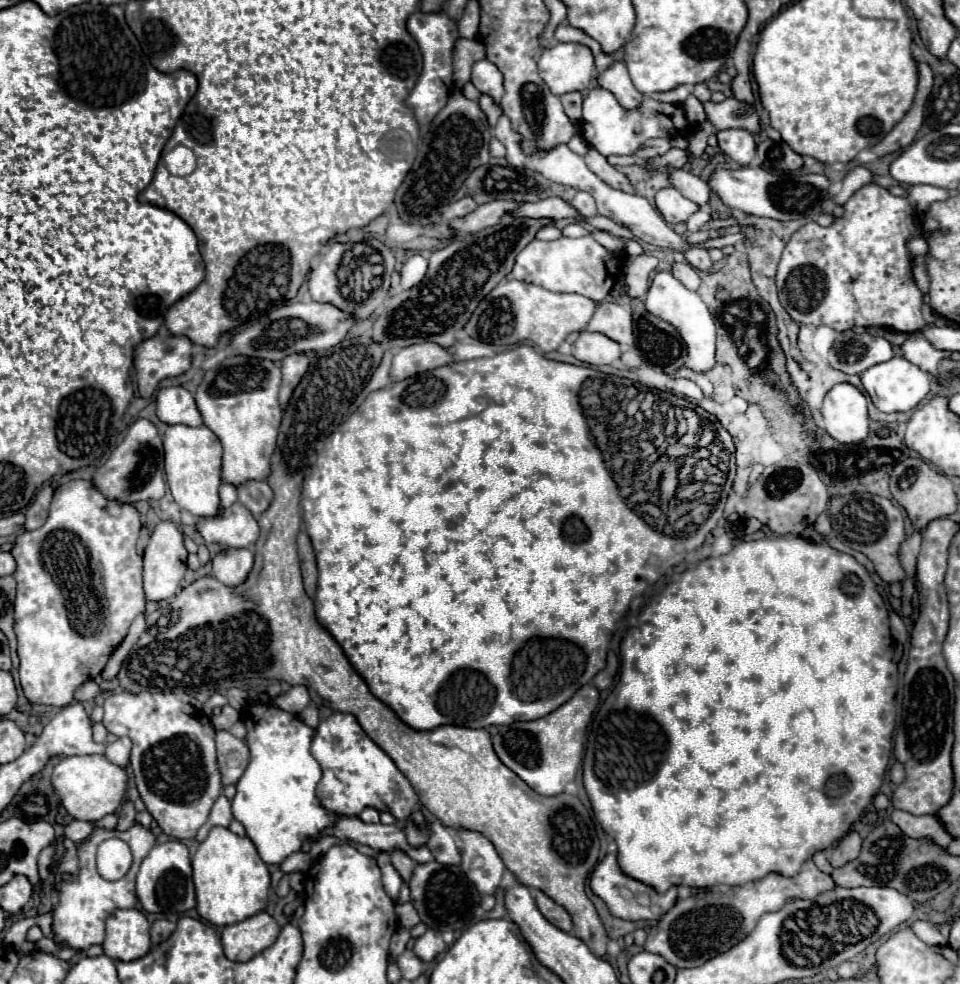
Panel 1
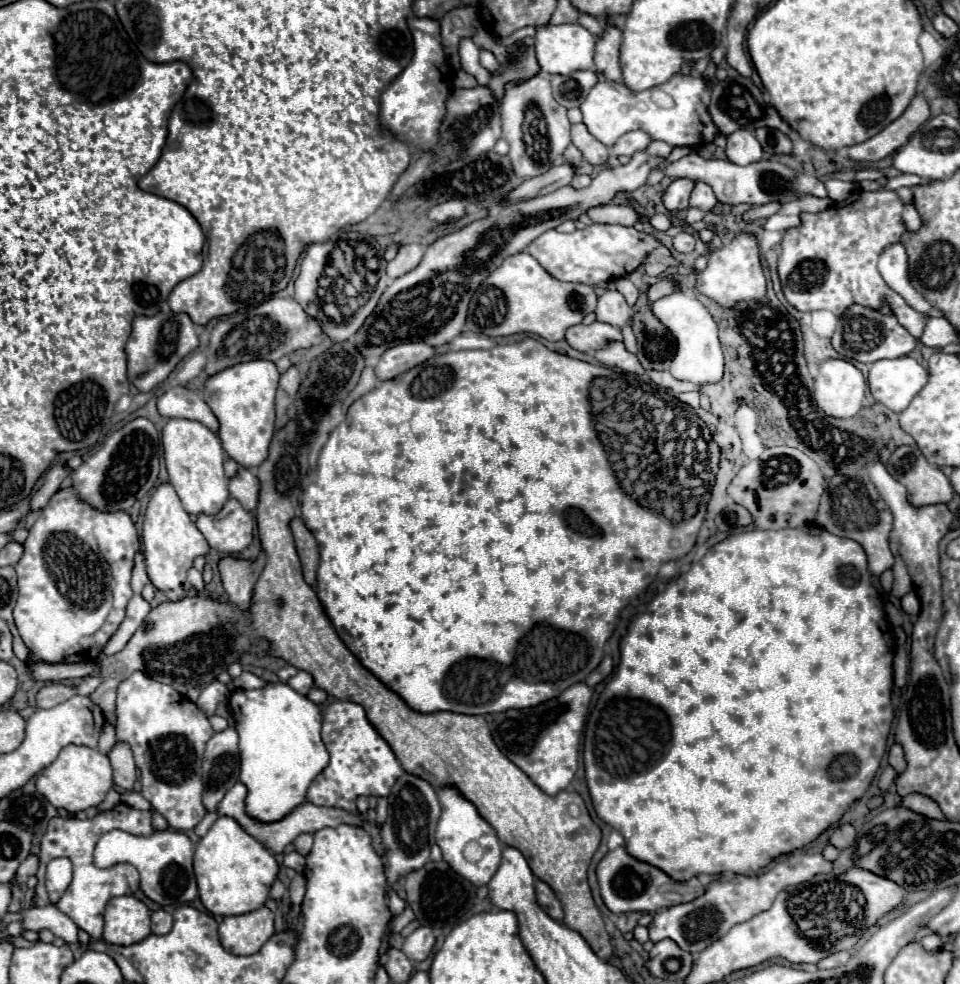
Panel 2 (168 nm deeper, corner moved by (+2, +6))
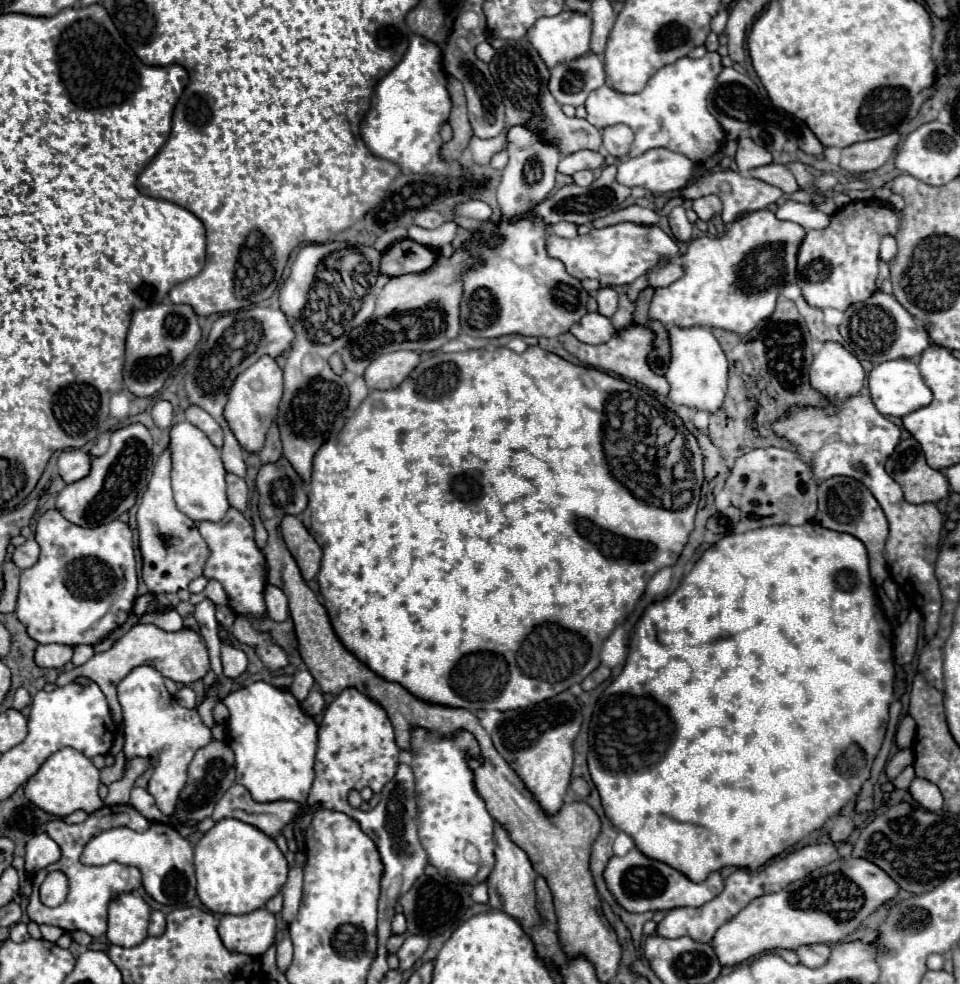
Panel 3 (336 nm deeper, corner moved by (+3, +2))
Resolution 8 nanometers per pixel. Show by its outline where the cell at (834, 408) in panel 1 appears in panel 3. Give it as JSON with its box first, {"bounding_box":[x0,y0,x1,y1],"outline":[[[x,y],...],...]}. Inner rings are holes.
{"bounding_box":[811,341,865,399],"outline":[[[825,341],[811,363],[811,385],[827,399],[857,395],[865,383],[859,359],[837,341]]]}

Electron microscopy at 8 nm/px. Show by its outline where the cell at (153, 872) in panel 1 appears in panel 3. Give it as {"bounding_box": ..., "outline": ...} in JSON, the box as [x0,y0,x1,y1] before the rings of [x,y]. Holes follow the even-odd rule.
{"bounding_box":[81,823,195,905],"outline":[[[151,823],[145,833],[131,831],[129,827],[113,827],[93,835],[83,853],[81,863],[85,865],[105,865],[111,861],[133,865],[143,875],[145,891],[157,901],[165,905],[187,905],[195,897],[195,869],[193,869],[193,847],[187,839],[183,839],[175,827],[169,823]]]}

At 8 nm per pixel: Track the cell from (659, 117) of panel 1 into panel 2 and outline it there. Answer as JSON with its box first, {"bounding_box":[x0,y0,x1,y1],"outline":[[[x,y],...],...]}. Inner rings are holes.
{"bounding_box":[580,75,718,147],"outline":[[[674,75],[668,83],[646,89],[646,91],[632,91],[622,83],[612,81],[598,81],[586,101],[580,105],[584,115],[584,125],[588,131],[602,141],[606,147],[612,147],[624,133],[642,129],[652,139],[660,139],[676,145],[700,147],[710,143],[718,133],[716,125],[708,115],[710,103],[710,83],[706,79],[694,79],[690,75]]]}

